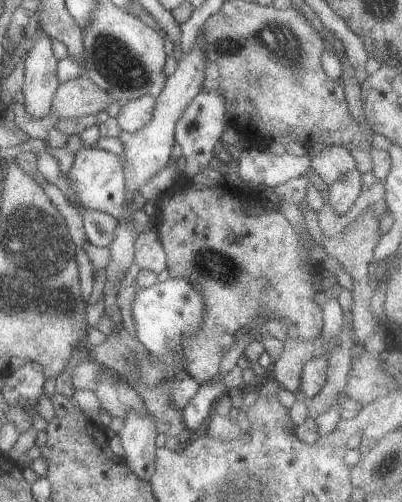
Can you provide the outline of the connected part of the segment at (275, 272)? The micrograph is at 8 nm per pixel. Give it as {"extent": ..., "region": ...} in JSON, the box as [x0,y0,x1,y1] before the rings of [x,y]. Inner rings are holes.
{"extent":[152,181,322,383],"region":[[[175,181],[163,191],[156,202],[152,228],[155,230],[166,256],[168,276],[184,277],[202,298],[202,319],[195,332],[182,338],[181,356],[184,374],[205,383],[220,375],[219,360],[233,344],[233,334],[257,316],[265,320],[277,319],[286,327],[286,338],[296,341],[313,340],[322,327],[320,306],[313,301],[314,276],[317,267],[309,252],[312,243],[298,237],[295,227],[275,208],[245,208],[239,198],[223,185],[193,188],[190,184]]]}

